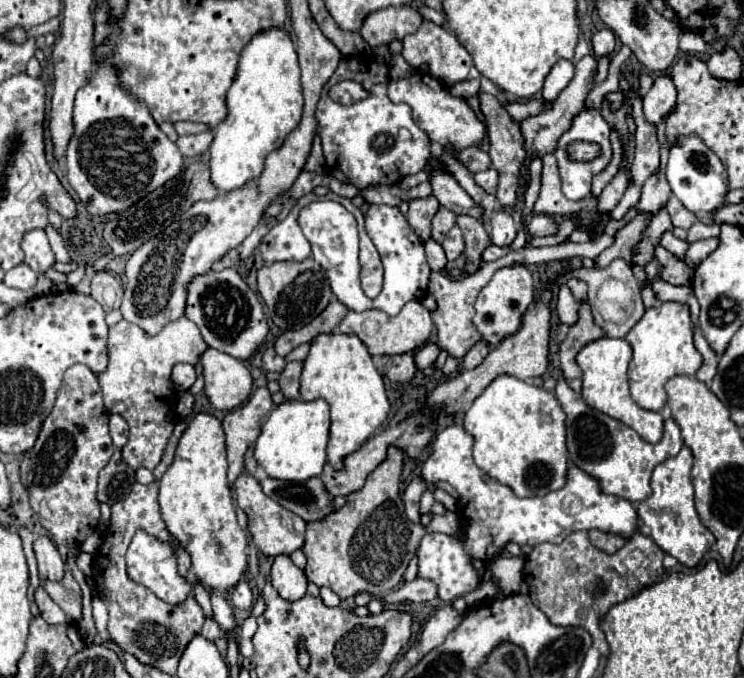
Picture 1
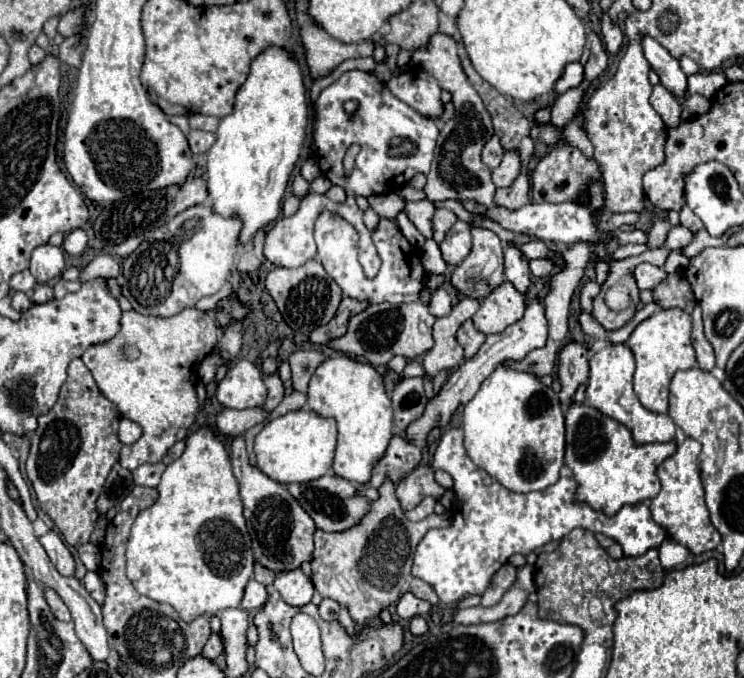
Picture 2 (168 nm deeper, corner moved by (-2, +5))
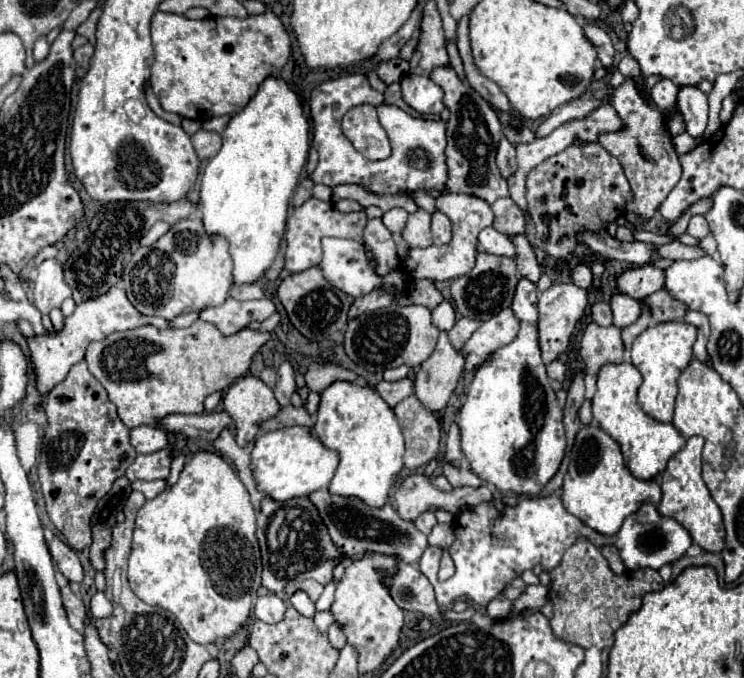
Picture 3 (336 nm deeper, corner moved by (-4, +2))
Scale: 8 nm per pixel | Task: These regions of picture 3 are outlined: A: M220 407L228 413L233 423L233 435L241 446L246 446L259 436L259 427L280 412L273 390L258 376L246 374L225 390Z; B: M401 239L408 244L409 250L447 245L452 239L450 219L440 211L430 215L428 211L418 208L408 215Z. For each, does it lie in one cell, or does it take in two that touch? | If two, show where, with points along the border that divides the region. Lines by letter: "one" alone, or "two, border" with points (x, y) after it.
A: one
B: two, border (431, 215), (430, 233), (433, 244)

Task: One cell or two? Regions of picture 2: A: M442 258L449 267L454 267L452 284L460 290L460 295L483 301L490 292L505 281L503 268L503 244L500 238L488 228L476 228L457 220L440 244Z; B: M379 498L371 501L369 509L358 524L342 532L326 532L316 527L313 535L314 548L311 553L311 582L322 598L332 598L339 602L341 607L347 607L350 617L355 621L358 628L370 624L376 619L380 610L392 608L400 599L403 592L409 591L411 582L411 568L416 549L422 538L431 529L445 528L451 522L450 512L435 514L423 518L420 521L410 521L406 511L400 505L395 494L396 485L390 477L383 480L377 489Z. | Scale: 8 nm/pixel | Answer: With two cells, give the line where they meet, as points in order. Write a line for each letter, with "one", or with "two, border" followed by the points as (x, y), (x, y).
A: two, border (472, 226), (470, 228), (470, 249), (465, 257), (453, 266)
B: one

